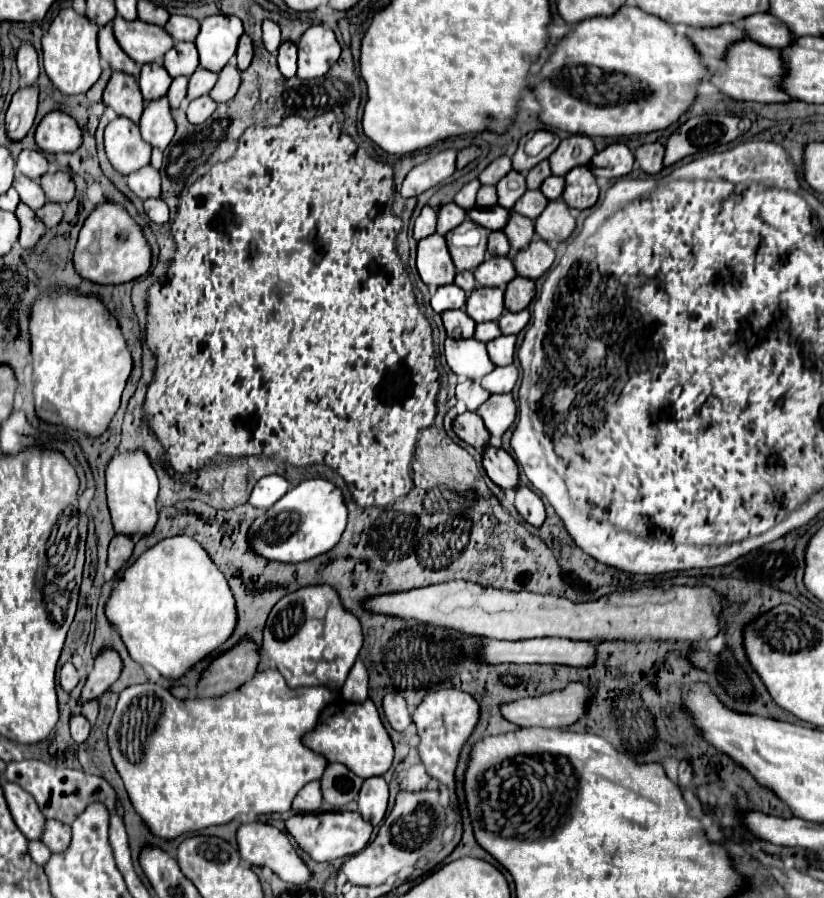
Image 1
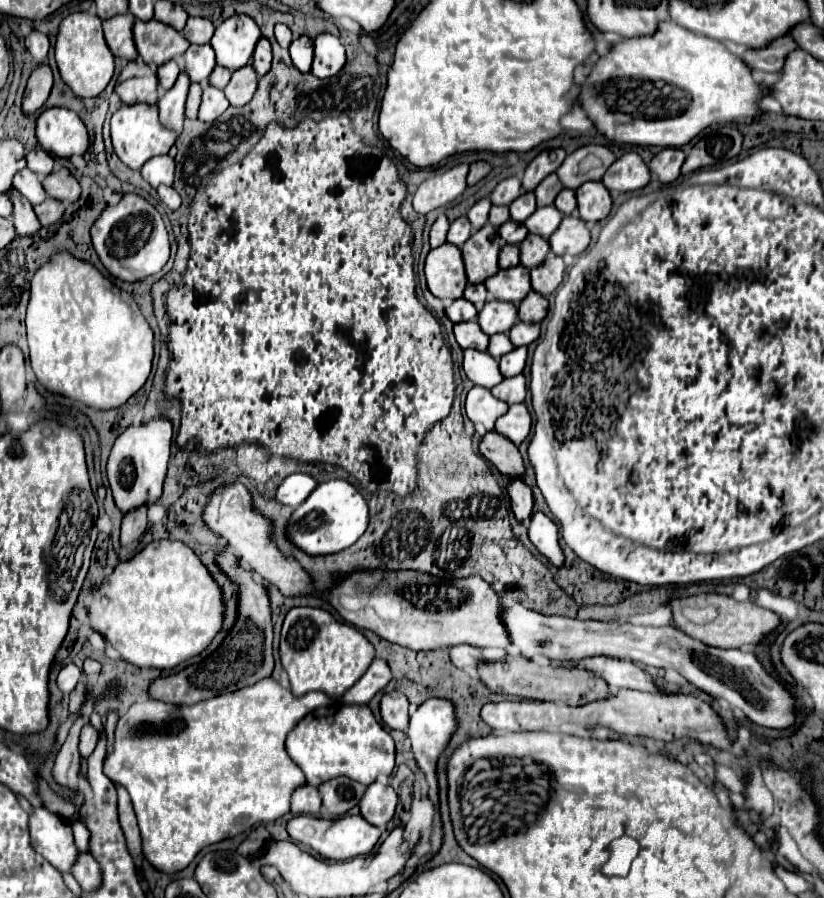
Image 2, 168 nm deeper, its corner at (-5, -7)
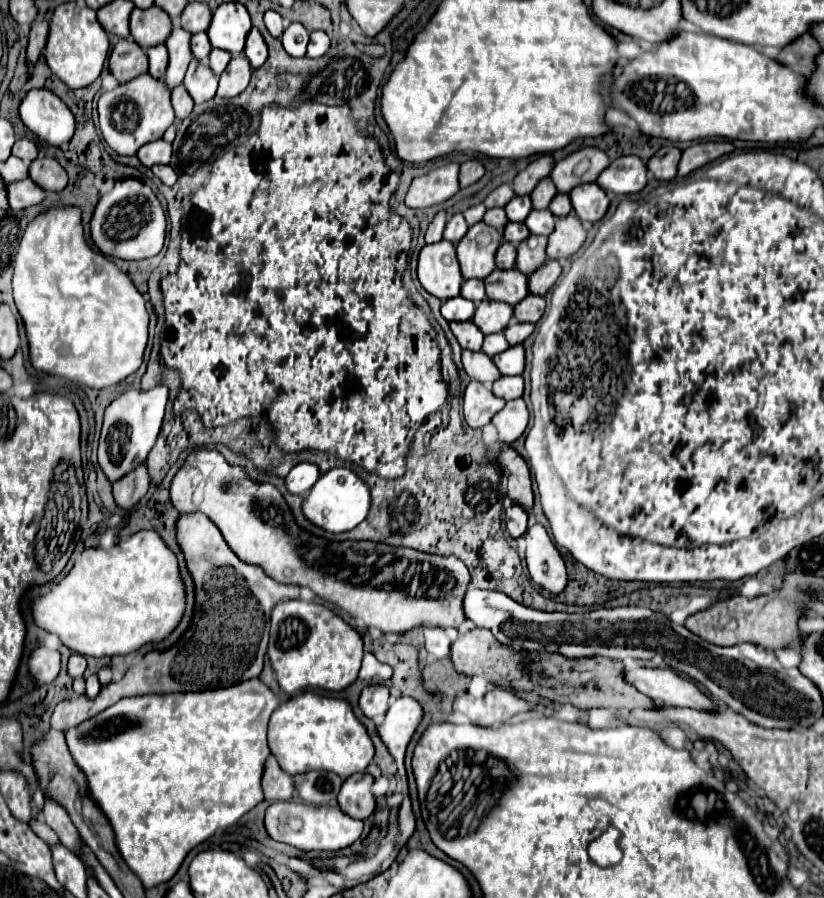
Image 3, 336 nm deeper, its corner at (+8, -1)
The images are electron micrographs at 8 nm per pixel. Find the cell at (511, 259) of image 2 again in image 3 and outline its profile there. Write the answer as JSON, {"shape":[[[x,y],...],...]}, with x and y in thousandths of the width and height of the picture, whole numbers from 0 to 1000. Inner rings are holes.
{"shape":[[[609,269],[607,278],[602,281],[602,298],[617,301],[624,296],[624,292],[626,292],[626,274],[619,269]]]}

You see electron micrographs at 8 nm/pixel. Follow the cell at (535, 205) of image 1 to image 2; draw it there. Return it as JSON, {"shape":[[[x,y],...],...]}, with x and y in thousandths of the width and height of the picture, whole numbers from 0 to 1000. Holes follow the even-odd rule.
{"shape":[[[666,229],[666,232],[654,232],[652,236],[647,236],[647,241],[642,241],[642,245],[637,245],[637,252],[642,254],[644,261],[666,265],[676,256],[681,245],[683,245],[681,236],[674,229]]]}

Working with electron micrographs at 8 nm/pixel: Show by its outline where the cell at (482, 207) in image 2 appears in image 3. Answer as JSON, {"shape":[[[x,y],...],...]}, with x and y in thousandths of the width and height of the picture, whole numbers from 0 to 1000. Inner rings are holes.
{"shape":[[[578,227],[578,229],[570,229],[568,234],[563,234],[561,238],[563,238],[568,252],[573,252],[573,249],[578,249],[578,247],[585,245],[587,236],[590,236],[590,229],[587,229],[587,227]]]}

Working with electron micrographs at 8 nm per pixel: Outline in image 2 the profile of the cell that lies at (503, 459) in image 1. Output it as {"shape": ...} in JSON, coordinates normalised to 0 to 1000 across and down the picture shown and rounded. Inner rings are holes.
{"shape":[[[635,535],[618,537],[618,552],[620,552],[620,566],[627,577],[627,581],[637,581],[647,572],[647,550],[644,543]]]}

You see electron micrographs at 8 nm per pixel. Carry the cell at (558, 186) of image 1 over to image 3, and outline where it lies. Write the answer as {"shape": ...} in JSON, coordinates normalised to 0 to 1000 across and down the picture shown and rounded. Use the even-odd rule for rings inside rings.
{"shape":[[[675,216],[675,220],[670,220],[667,229],[672,241],[687,241],[694,236],[694,227],[692,227],[692,218],[689,216]]]}

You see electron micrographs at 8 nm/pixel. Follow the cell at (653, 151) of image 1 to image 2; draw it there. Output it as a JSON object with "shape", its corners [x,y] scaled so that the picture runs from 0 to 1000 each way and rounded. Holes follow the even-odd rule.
{"shape":[[[809,165],[802,167],[788,183],[790,192],[800,196],[805,205],[812,205],[824,198],[826,194],[826,183],[831,180],[831,169],[824,165]]]}

